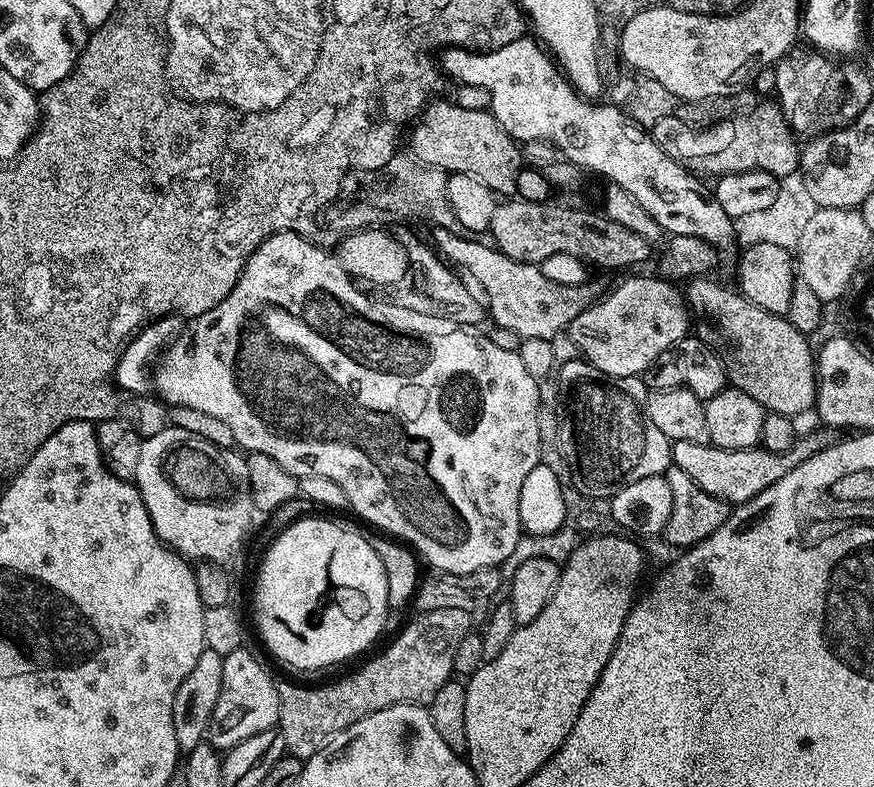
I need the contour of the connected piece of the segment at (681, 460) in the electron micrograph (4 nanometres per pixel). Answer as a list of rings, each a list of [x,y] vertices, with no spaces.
[[[820,430],[824,432],[812,432],[809,436],[801,435],[794,446],[785,452],[771,452],[759,446],[754,448],[718,448],[709,442],[695,444],[694,442],[672,441],[672,463],[678,470],[686,470],[706,494],[714,494],[719,500],[725,500],[728,505],[745,504],[750,502],[766,486],[774,486],[778,478],[790,474],[794,466],[806,462],[814,454],[826,450],[831,444],[835,444],[838,436],[832,430]]]

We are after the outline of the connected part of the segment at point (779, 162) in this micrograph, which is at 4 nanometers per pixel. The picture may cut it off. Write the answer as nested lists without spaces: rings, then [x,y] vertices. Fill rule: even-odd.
[[[757,103],[756,116],[736,132],[736,140],[720,152],[720,156],[712,156],[712,160],[705,160],[702,168],[719,178],[731,172],[749,172],[750,170],[762,170],[766,174],[774,174],[778,178],[785,178],[791,172],[795,173],[800,167],[801,145],[791,128],[788,127],[786,118],[782,114],[779,103],[772,104]],[[796,143],[798,143],[796,145]]]

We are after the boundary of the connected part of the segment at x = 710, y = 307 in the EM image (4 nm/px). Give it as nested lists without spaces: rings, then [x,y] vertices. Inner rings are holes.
[[[716,278],[689,279],[686,303],[694,321],[694,332],[724,363],[729,385],[750,394],[754,402],[764,407],[765,413],[777,412],[793,418],[800,418],[803,412],[811,413],[816,402],[816,356],[814,348],[808,345],[809,337],[794,330],[787,318],[770,314],[762,310],[762,306],[754,306],[754,302],[741,296],[739,291],[727,292],[718,281],[712,279]]]

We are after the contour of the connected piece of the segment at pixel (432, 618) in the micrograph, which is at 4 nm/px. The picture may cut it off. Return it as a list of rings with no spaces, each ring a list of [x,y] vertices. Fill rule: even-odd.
[[[435,608],[429,612],[421,612],[413,615],[413,620],[393,638],[388,644],[388,649],[385,652],[377,654],[375,660],[368,660],[361,666],[357,672],[352,672],[349,676],[344,676],[341,680],[336,680],[333,684],[320,684],[317,688],[307,688],[304,684],[291,684],[288,680],[282,680],[282,678],[276,680],[276,689],[278,690],[278,702],[280,703],[280,718],[278,721],[278,731],[282,734],[284,739],[284,746],[289,756],[296,756],[299,760],[306,761],[310,759],[318,750],[322,750],[322,746],[327,744],[328,741],[333,740],[336,735],[342,730],[346,730],[350,726],[354,726],[354,722],[358,722],[362,718],[369,716],[371,712],[377,712],[378,710],[386,710],[390,706],[395,704],[418,704],[426,706],[434,698],[434,694],[438,690],[442,690],[442,686],[446,686],[448,680],[453,679],[454,673],[452,667],[454,666],[454,653],[458,650],[458,642],[462,642],[462,638],[466,638],[466,634],[473,631],[474,624],[472,624],[472,618],[474,618],[472,612],[466,610],[442,610],[441,608]]]

